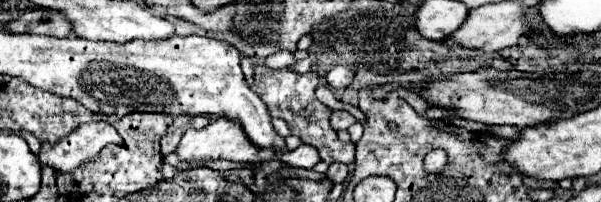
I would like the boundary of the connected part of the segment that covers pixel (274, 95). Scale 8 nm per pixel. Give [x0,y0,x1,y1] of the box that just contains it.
[251,66,355,164]

